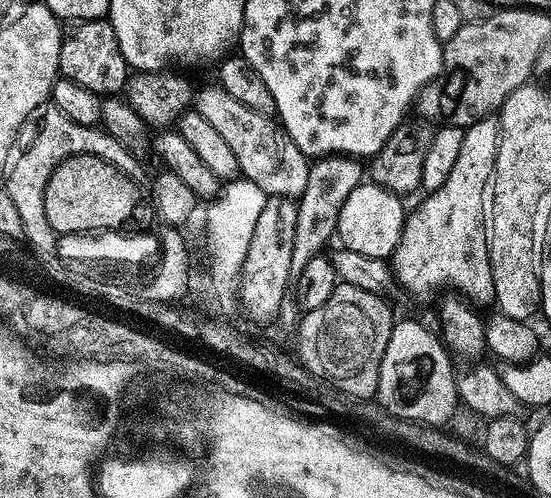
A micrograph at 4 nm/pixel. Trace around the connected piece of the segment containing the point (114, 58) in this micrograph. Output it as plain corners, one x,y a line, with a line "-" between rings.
88,19
80,22
64,38
59,58
59,74
100,97
118,96
129,82
129,68
121,53
117,33
106,19

